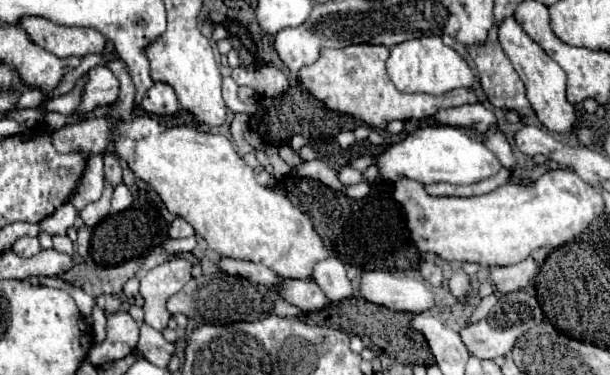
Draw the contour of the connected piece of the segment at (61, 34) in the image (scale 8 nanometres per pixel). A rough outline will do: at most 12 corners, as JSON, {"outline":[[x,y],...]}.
{"outline":[[43,17],[19,25],[57,57],[103,53],[107,39]]}

